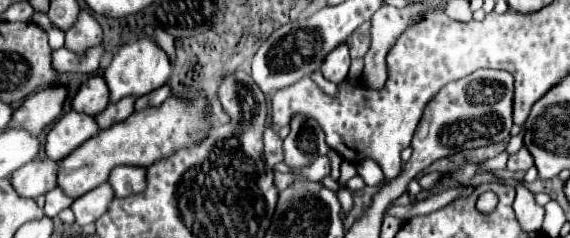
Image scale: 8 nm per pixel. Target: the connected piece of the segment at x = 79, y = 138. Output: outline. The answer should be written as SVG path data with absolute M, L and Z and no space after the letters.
M67 112L47 132L43 152L51 160L61 160L61 158L65 158L65 154L69 154L71 150L81 146L83 140L91 138L97 130L99 128L95 126L93 116Z

